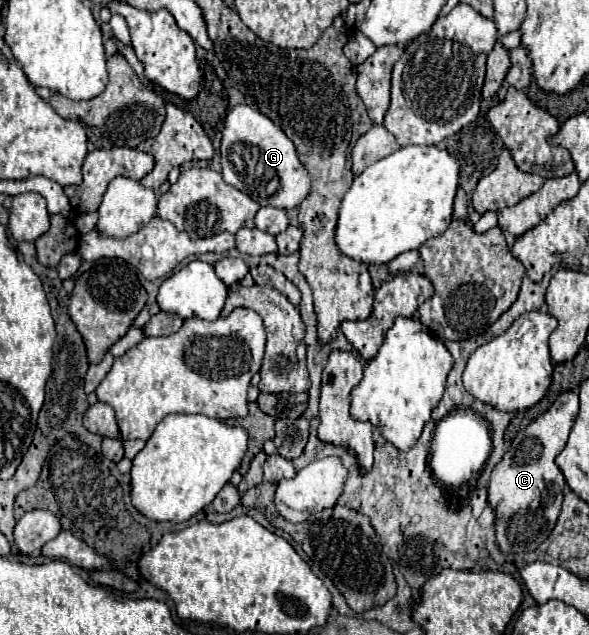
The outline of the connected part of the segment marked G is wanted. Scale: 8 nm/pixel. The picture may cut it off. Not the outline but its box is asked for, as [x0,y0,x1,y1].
[220,104,310,210]

